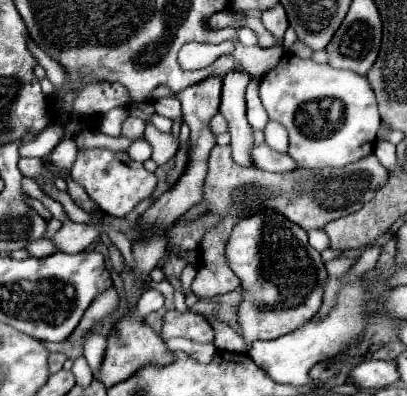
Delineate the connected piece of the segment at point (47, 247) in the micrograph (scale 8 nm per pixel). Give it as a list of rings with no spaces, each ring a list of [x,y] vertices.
[[[42,238],[42,240],[34,240],[32,244],[26,244],[26,248],[24,248],[24,250],[26,250],[26,252],[30,252],[30,256],[36,256],[36,258],[50,256],[50,254],[58,252],[58,250],[54,248],[54,244],[52,244],[50,240],[46,240],[46,238]]]

